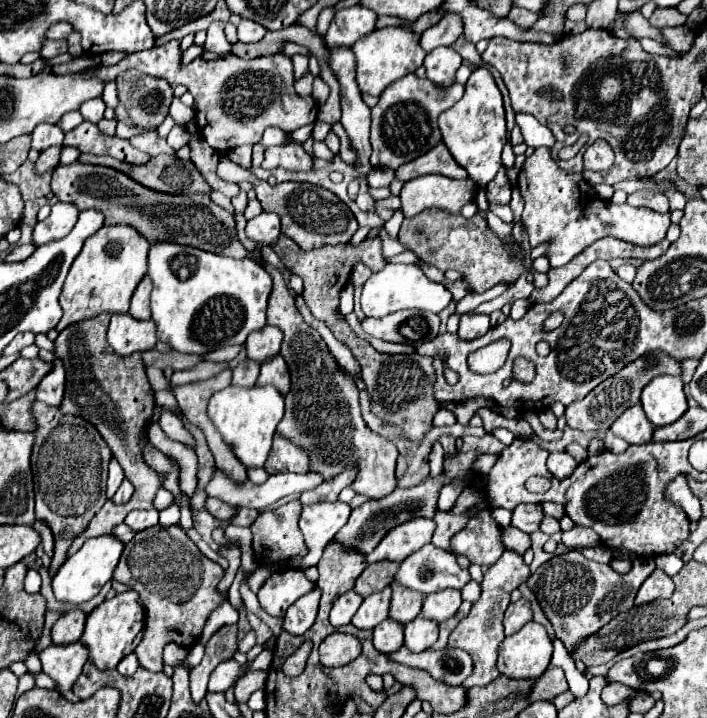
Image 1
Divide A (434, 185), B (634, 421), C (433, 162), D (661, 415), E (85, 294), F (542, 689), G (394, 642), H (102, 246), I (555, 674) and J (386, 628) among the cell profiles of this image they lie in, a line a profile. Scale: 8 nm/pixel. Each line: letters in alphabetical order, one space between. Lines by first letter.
A
B
C
D
E H
F I
G J

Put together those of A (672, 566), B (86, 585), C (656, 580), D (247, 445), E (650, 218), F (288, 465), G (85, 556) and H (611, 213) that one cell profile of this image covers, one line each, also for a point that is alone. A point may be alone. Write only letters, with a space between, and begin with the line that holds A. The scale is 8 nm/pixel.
A
B G
C
D
E H
F

